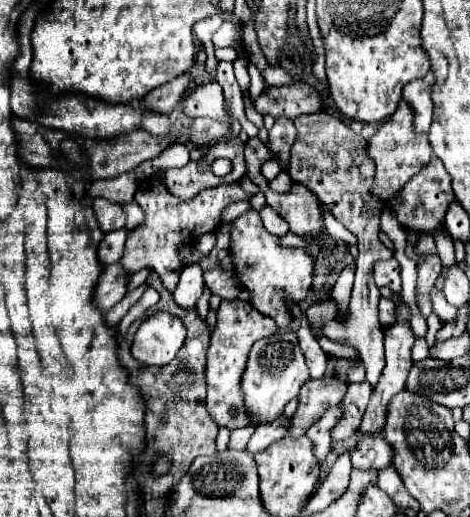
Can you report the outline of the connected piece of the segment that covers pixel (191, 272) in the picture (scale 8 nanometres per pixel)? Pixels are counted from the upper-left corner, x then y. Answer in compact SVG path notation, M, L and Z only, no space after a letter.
M187 264L183 268L179 284L177 284L175 292L173 292L173 300L175 300L175 304L179 308L193 310L197 300L201 298L203 290L205 290L205 284L199 264Z

